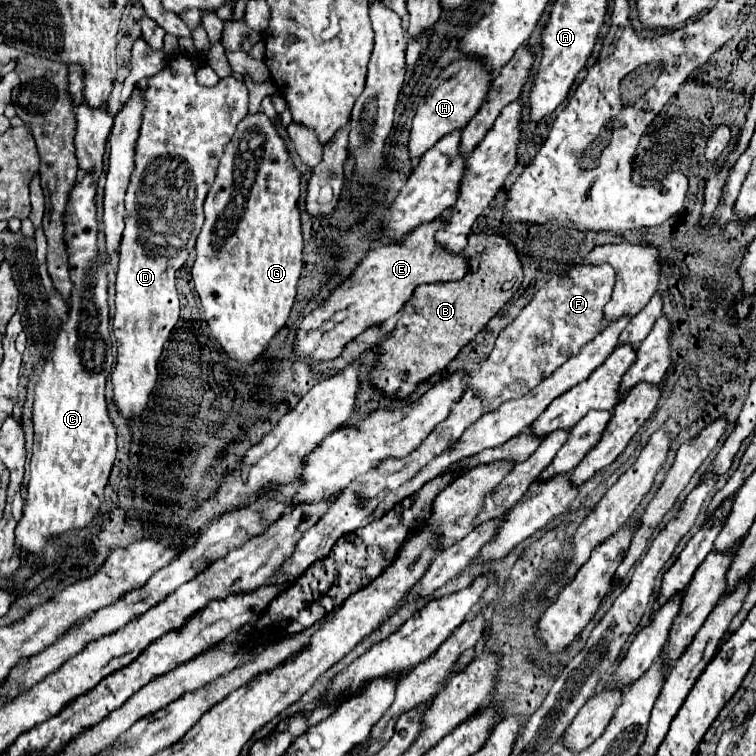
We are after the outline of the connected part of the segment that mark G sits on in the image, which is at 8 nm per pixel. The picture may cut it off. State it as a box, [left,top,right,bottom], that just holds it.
[191,112,303,366]

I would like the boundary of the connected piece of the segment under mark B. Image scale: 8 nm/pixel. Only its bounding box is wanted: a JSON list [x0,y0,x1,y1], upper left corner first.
[371,234,523,398]

